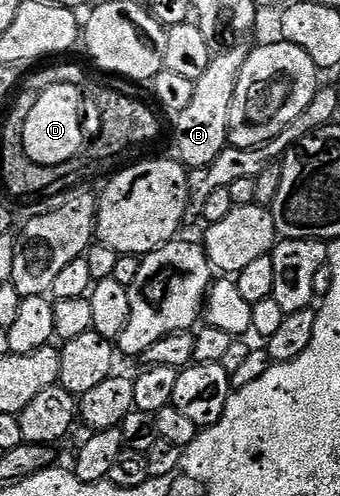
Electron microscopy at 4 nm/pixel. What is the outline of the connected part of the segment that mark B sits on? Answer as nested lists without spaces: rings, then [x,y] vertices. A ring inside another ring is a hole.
[[[246,43],[231,44],[211,56],[204,75],[200,75],[200,79],[194,82],[189,106],[173,118],[175,149],[173,152],[187,170],[208,167],[208,163],[212,163],[212,159],[216,159],[220,151],[228,148],[232,95],[236,95],[238,76],[251,50],[249,44],[242,44]]]

